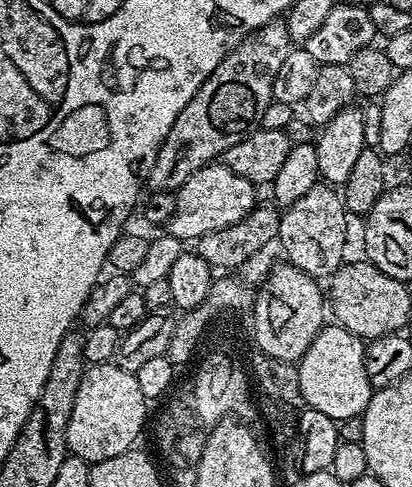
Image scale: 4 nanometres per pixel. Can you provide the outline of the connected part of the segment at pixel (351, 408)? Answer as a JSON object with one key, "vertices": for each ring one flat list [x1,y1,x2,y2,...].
{"vertices":[[331,322,323,327,309,342,309,350,297,361,300,376,300,394,302,403,313,410,321,410,321,414,329,414,337,422,345,418,362,416,363,411,369,406,373,391,369,382,369,374,365,370,365,344,359,337,345,330,341,325]]}

